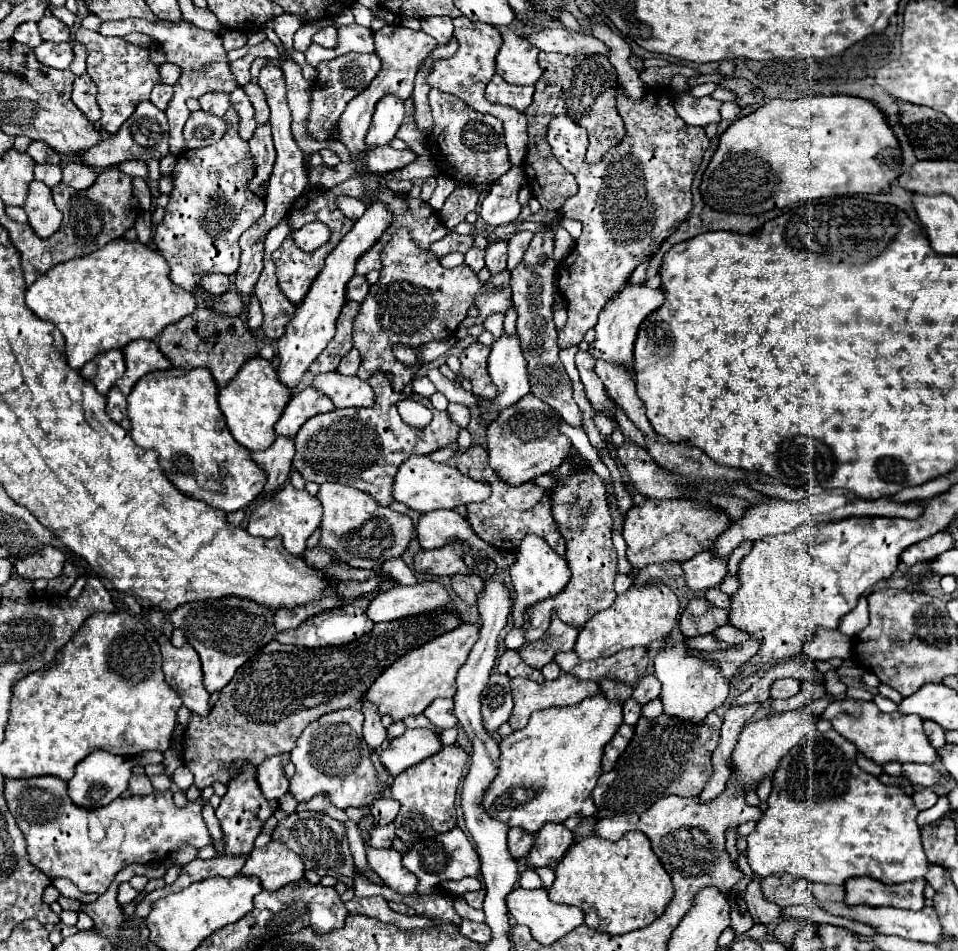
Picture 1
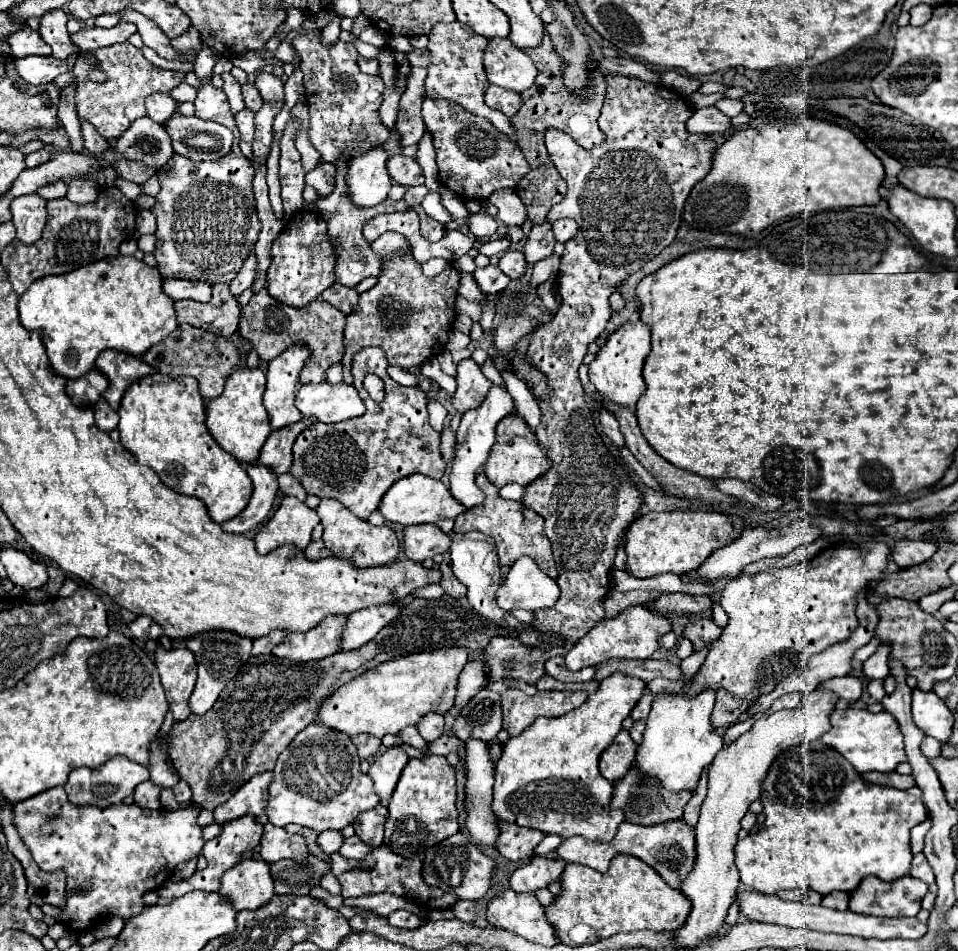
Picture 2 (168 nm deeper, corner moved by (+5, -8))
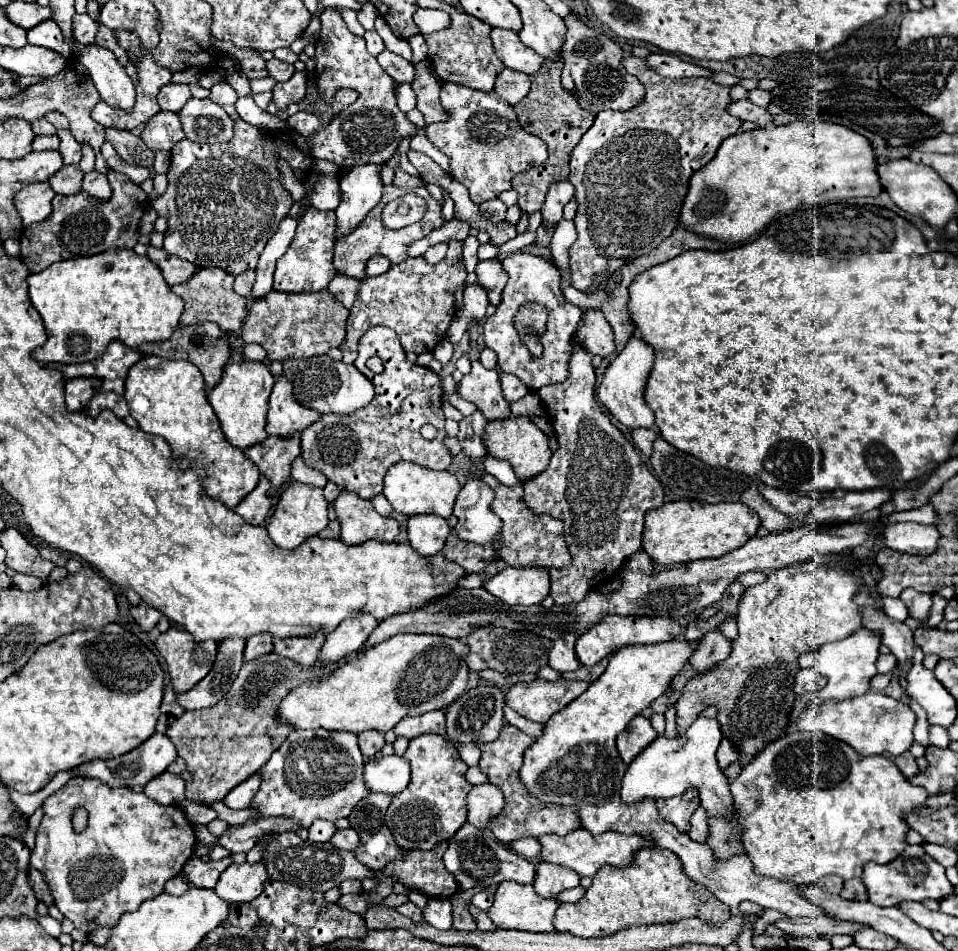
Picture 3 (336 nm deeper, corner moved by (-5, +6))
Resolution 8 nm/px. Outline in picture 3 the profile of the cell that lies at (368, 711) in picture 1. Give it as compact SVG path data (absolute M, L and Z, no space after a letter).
M363 731L363 733L359 733L357 737L359 737L361 753L363 753L365 757L375 757L375 755L383 749L383 745L385 745L383 733L379 733L379 731Z

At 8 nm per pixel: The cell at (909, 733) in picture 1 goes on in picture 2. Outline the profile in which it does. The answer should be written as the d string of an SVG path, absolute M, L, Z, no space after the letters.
M847 707L843 711L831 713L831 729L821 735L821 741L833 749L837 749L857 773L869 773L869 771L895 771L895 767L903 761L907 761L905 749L903 749L903 735L899 731L897 721L887 713L869 713L867 709L853 709Z

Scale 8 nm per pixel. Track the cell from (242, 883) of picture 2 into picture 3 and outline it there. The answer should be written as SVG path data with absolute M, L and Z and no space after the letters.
M231 863L219 877L215 893L227 903L243 903L257 899L263 893L263 883L267 881L267 871L263 863Z

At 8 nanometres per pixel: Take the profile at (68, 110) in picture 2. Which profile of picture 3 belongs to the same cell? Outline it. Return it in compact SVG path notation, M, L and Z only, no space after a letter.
M83 145L81 153L83 153L83 157L79 161L79 167L81 167L83 173L91 173L93 165L95 165L95 153L93 153L93 149L89 145Z

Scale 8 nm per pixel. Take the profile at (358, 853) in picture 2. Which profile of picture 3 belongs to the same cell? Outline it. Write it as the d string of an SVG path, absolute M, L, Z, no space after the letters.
M343 829L343 831L335 831L333 837L329 839L329 843L337 849L347 849L347 851L355 851L359 847L359 835L353 829Z

